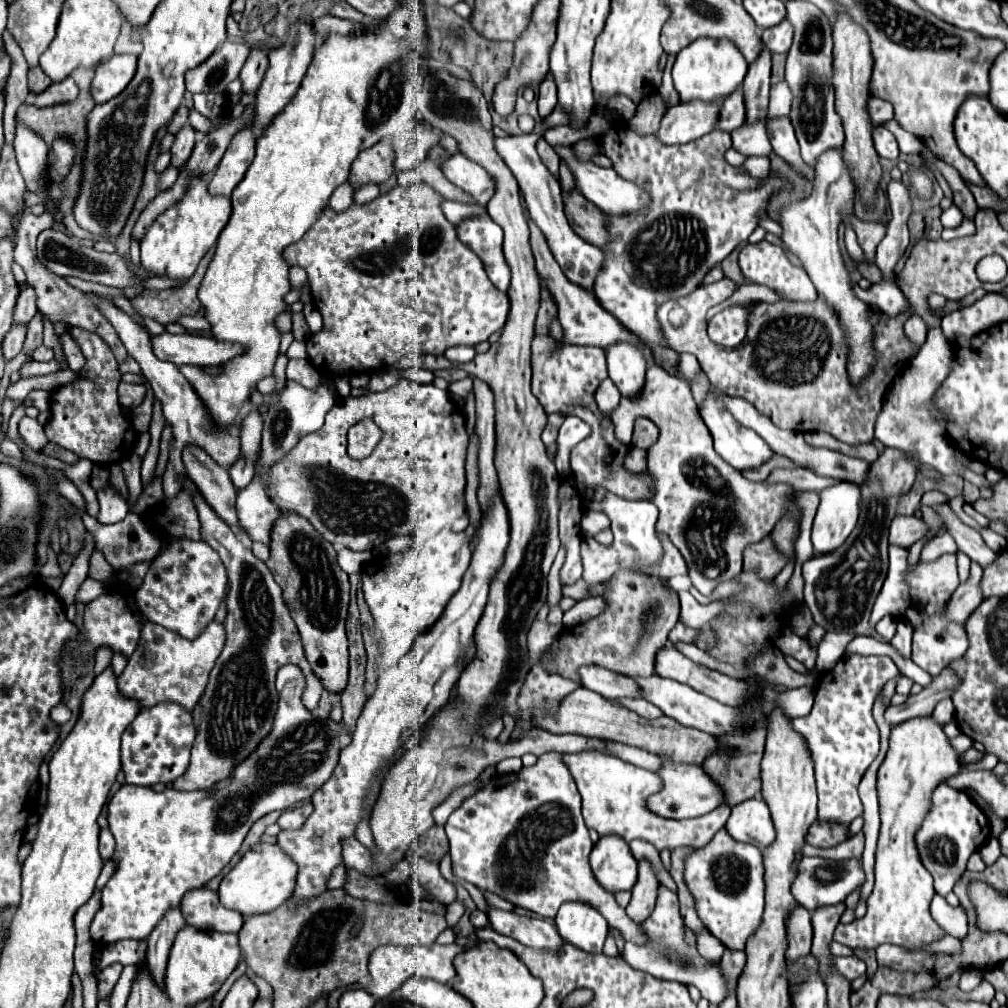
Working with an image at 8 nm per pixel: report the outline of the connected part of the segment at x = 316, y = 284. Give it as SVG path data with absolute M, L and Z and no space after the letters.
M417 183L417 185L411 185L407 189L397 185L389 193L379 195L369 205L351 205L343 213L335 213L327 207L325 213L321 213L321 221L317 221L309 229L309 233L305 233L305 237L301 241L297 241L297 243L289 245L289 249L285 249L285 259L289 261L289 265L301 265L307 271L309 283L311 283L313 305L323 315L323 329L307 339L307 359L317 371L321 371L323 377L333 377L335 373L337 375L347 375L347 373L361 373L361 371L391 367L401 357L405 357L407 353L443 355L445 349L449 349L453 345L477 345L481 341L487 341L489 335L503 329L503 325L507 321L507 313L509 313L507 293L501 293L501 291L495 289L495 285L489 281L489 277L483 269L481 259L467 245L463 245L457 239L453 223L449 223L445 219L441 207L439 207L441 201L443 201L443 197L433 187L429 187L427 183Z

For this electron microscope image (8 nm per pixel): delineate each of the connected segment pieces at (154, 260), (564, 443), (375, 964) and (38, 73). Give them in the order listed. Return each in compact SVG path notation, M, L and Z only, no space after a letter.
M197 177L193 185L189 185L187 195L173 205L173 209L167 209L161 217L157 217L141 241L141 265L153 277L169 277L177 281L177 287L181 287L195 273L199 261L217 241L231 215L229 197L211 197L205 185L207 179Z
M565 417L561 429L559 429L559 439L557 439L557 455L555 455L555 465L561 477L567 477L571 473L571 465L569 465L569 455L571 449L581 443L587 435L591 433L591 427L579 419L579 417Z
M457 943L451 945L429 945L429 947L377 947L371 957L369 957L369 975L371 975L371 983L367 985L367 991L377 997L383 999L387 997L391 991L395 991L397 987L401 987L401 983L405 983L409 977L419 975L425 979L433 979L439 983L449 983L455 977L455 969L453 969L453 957L457 953L461 953L463 947L459 947Z
M41 67L29 69L29 91L31 93L41 93L51 85L51 79L41 71Z

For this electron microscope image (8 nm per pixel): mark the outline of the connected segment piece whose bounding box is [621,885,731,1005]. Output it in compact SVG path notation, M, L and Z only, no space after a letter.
M659 887L659 897L657 897L657 907L651 913L649 919L641 923L641 931L647 935L645 945L637 945L633 941L625 943L625 949L621 957L633 967L641 969L657 979L667 979L667 981L677 981L683 985L695 985L701 991L701 997L707 999L711 1005L721 1005L729 995L729 981L721 973L721 961L709 961L697 951L697 943L687 943L685 939L685 923L679 913L679 899L673 891L667 887Z

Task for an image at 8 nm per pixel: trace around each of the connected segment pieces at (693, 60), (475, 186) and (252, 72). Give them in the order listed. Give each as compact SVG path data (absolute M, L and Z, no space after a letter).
M697 39L679 51L673 65L673 83L683 103L689 101L723 101L737 91L747 75L747 61L727 39Z
M461 153L451 155L443 163L441 171L451 183L461 187L465 193L473 195L481 205L487 205L495 193L493 177L489 177L489 173L481 169L481 165L477 165L475 161L469 161L469 157Z
M251 51L251 55L247 57L247 61L245 61L243 69L241 69L241 75L239 75L245 95L257 93L263 77L265 77L267 67L269 67L267 53L265 51Z

